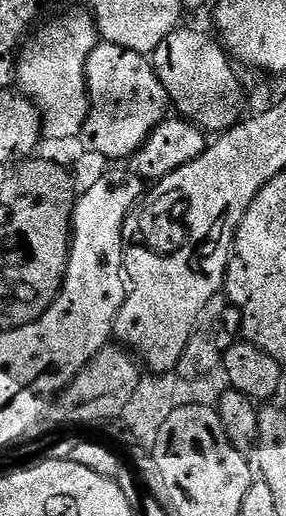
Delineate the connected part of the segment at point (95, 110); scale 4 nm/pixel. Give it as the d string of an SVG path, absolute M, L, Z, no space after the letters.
M104 41L93 49L87 62L87 93L91 100L91 114L87 116L85 139L90 150L103 154L108 161L123 159L126 155L134 156L156 127L169 115L167 90L161 85L152 60L141 52L133 52Z

